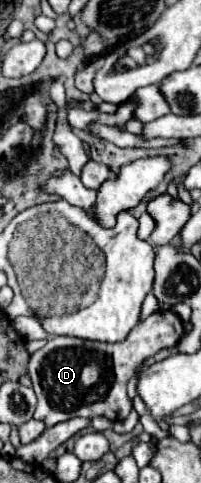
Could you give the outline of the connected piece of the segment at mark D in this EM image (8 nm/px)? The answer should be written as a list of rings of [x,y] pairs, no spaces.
[[[169,309],[155,311],[147,319],[139,321],[123,343],[99,343],[83,341],[77,337],[51,337],[47,345],[29,357],[29,377],[37,395],[37,409],[33,417],[41,421],[27,421],[19,425],[21,443],[31,443],[47,427],[73,417],[103,415],[111,421],[127,419],[131,401],[127,397],[127,381],[135,369],[161,349],[173,347],[183,337],[183,321]]]

